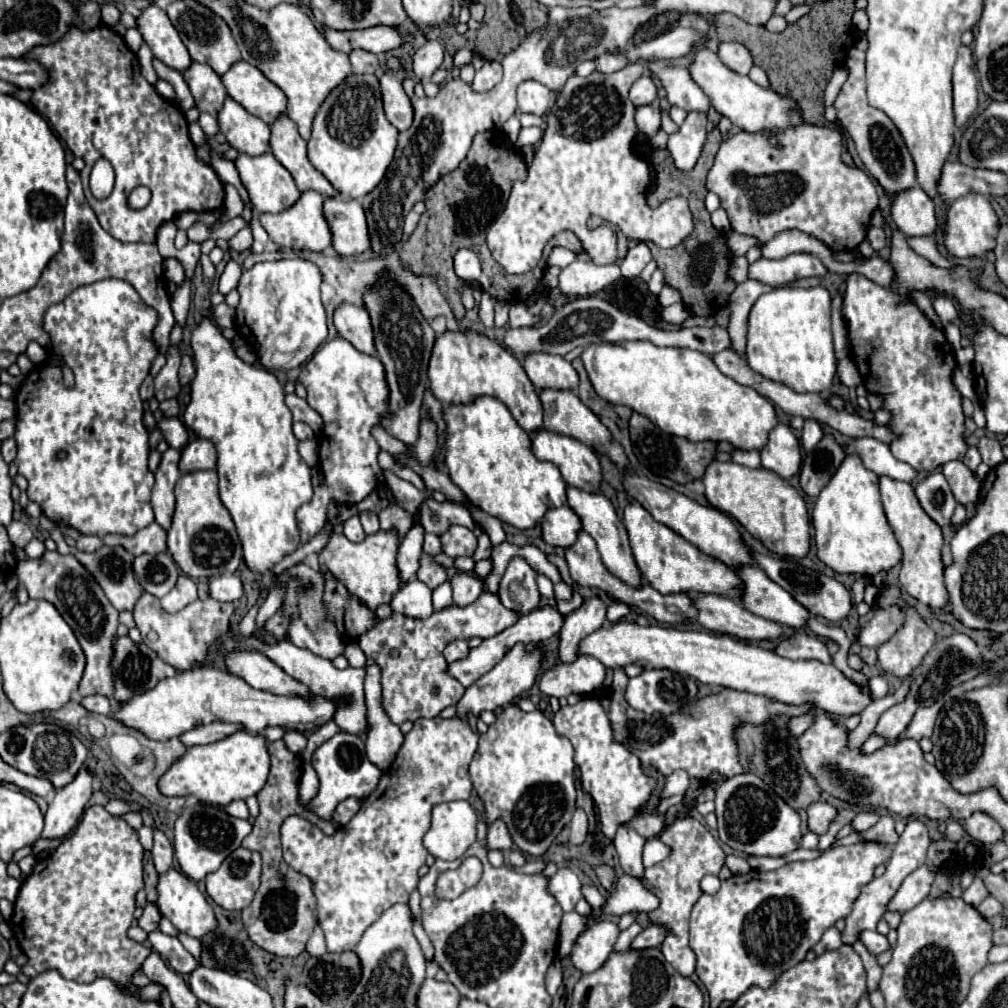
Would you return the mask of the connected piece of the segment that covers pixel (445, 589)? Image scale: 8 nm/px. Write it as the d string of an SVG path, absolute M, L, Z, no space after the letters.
M443 582L433 590L433 608L443 610L447 606L453 606L453 596L451 596L449 582Z

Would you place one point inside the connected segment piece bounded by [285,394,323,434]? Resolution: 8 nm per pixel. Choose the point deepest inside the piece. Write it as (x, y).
(299, 408)

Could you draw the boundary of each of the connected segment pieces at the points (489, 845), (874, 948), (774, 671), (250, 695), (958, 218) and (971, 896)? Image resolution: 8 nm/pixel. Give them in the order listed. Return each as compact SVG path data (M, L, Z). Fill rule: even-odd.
M495 820L493 824L487 826L487 838L485 838L485 848L487 850L501 850L507 852L513 848L513 842L509 838L507 826L501 820Z
M861 932L859 934L859 940L865 944L865 948L871 952L871 954L881 954L885 950L889 950L889 942L885 936L881 936L879 932Z
M615 622L589 634L581 642L579 652L599 658L607 668L627 664L639 664L643 668L667 668L679 674L687 674L703 684L761 694L769 700L793 706L811 704L813 708L839 718L861 714L873 702L871 690L867 686L849 680L833 664L823 664L819 660L789 660L773 654L771 650L735 640L727 634Z
M203 666L161 680L155 688L123 702L111 714L111 718L125 724L127 728L145 734L151 740L165 742L169 738L181 736L183 732L199 724L211 722L237 722L243 724L249 734L261 734L265 726L281 726L297 732L307 732L333 720L333 710L335 704L321 696L313 696L311 700L303 700L297 696L277 696L265 690L251 688L239 676L221 672L213 666Z
M967 194L963 198L957 198L949 204L947 210L947 220L943 226L945 234L943 234L943 246L949 250L951 256L957 258L977 258L977 256L985 256L987 252L991 252L995 246L991 242L991 236L997 238L997 230L999 230L999 218L991 206L991 202L981 196L981 194Z
M975 876L973 884L963 892L963 900L967 904L971 904L971 906L979 906L987 896L989 896L989 890L987 890L987 886L985 886L981 876Z

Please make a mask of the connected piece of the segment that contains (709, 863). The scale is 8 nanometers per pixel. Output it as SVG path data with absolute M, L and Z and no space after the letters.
M692 817L675 820L665 832L661 832L661 840L671 848L671 854L663 862L645 870L645 886L661 900L661 906L653 910L649 918L655 924L667 924L671 928L671 934L661 946L663 956L681 976L691 976L695 972L695 954L689 948L689 912L703 894L699 888L701 878L705 874L719 874L725 852L712 834Z

